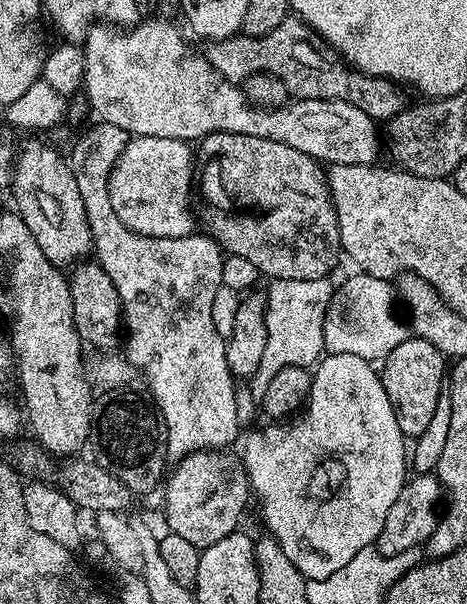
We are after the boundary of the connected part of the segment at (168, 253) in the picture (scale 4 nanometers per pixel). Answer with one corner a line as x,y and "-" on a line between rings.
95,121
93,125
75,144
74,151
68,154
68,161
80,187
80,197
84,200
96,261
102,265
104,272
108,272
108,276
112,276
112,284
116,284
116,292
122,301
125,357
137,373
139,370
146,377
154,393
153,405
158,407
166,422
171,459
181,460
197,450
233,447
234,437
240,433
236,379
228,368
226,339
212,322
212,296
216,296
222,285
224,251
213,237
205,238
201,232
183,238
149,238
132,232
125,222
121,222
116,212
112,212
112,200
108,200
108,180
120,152
124,152
128,135
124,128
116,128
116,124

